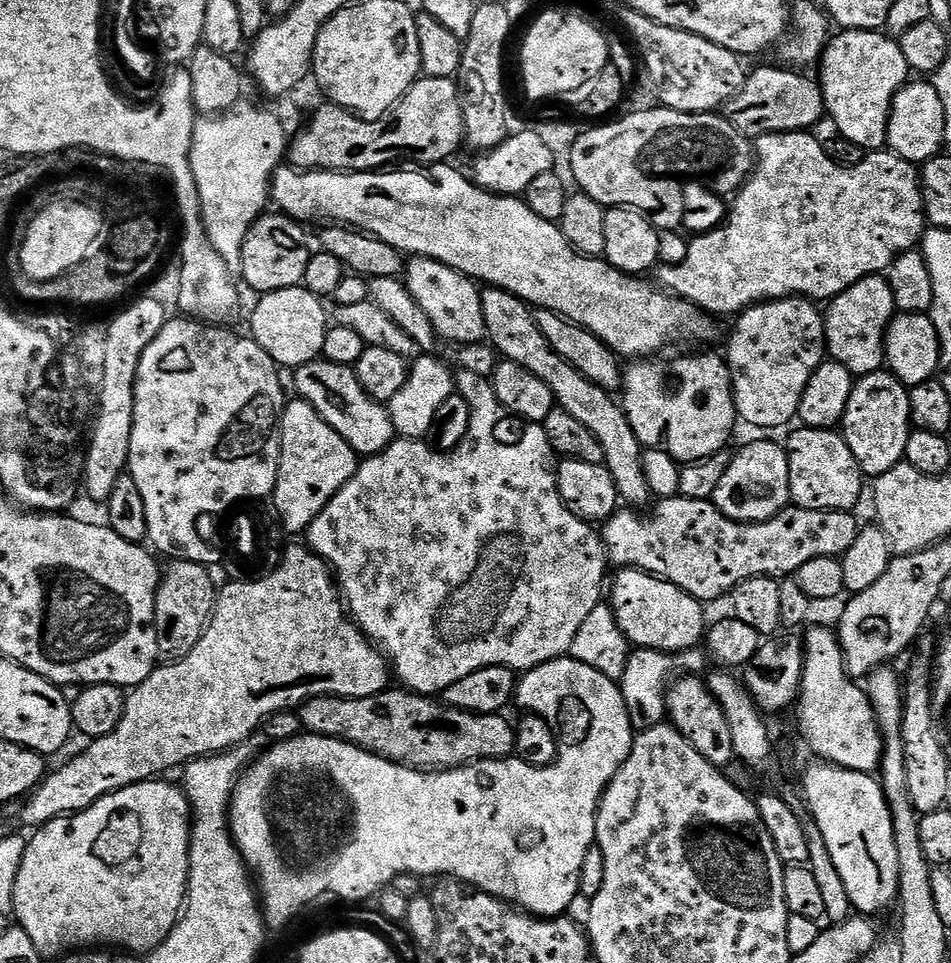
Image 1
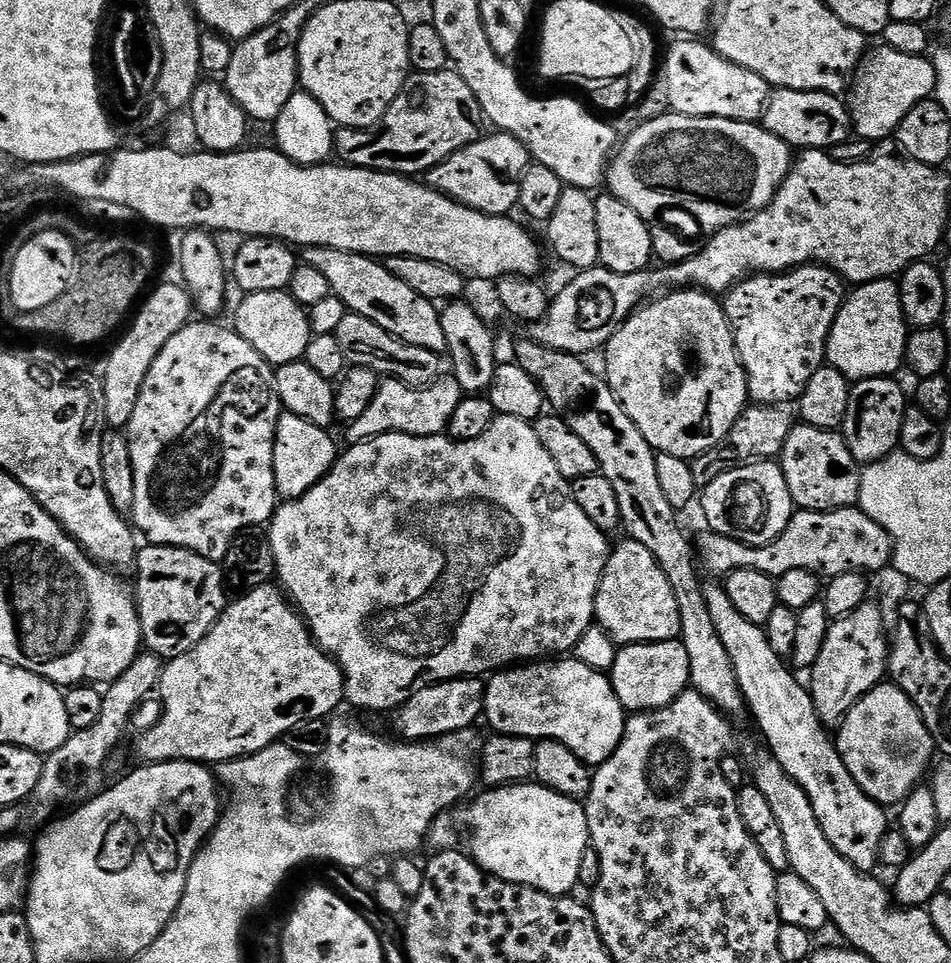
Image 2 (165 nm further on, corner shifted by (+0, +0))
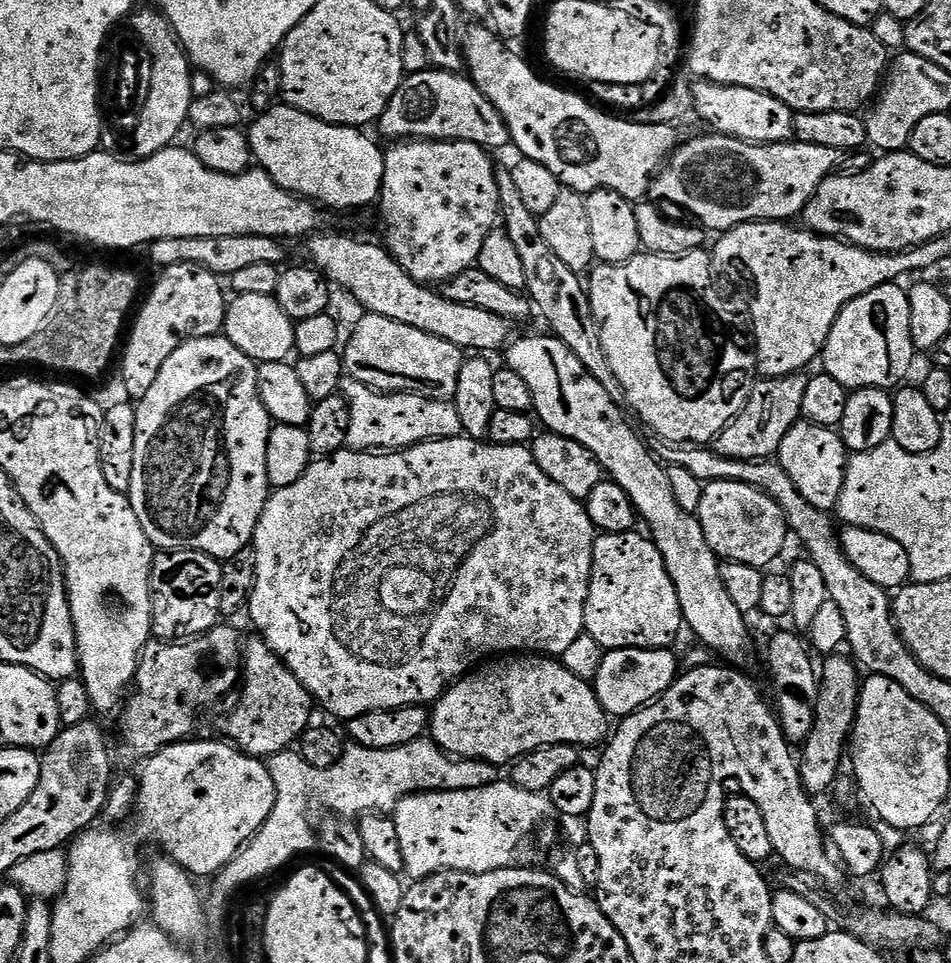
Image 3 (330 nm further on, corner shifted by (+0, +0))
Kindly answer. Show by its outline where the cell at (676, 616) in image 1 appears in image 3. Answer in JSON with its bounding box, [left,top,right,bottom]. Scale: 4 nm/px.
[584,531,685,650]

